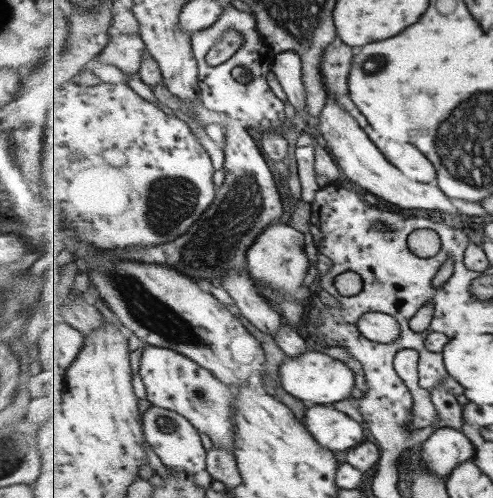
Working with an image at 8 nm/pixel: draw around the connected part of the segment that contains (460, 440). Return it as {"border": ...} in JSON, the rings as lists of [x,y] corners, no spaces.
{"border":[[[438,427],[423,443],[422,465],[437,473],[447,482],[458,464],[471,461],[477,450],[470,438],[461,430]]]}

